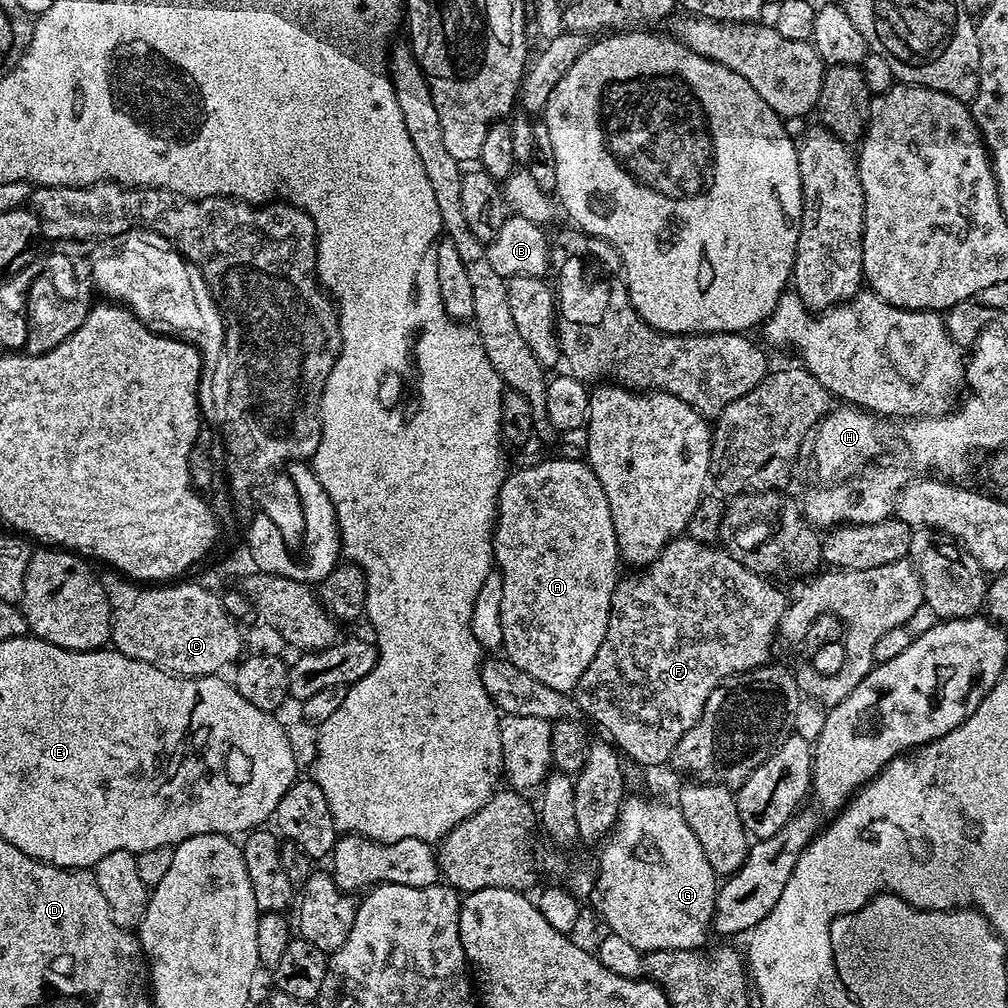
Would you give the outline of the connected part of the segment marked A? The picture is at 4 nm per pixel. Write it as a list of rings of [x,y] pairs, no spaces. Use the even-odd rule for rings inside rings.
[[[583,459],[580,460],[544,460],[541,464],[532,464],[529,468],[509,471],[502,482],[500,497],[496,503],[496,526],[492,533],[492,554],[498,569],[498,583],[501,590],[502,652],[506,659],[518,670],[526,670],[530,678],[551,686],[553,690],[571,693],[576,683],[586,674],[586,666],[594,662],[602,638],[606,638],[606,626],[612,609],[612,595],[616,589],[618,573],[616,564],[621,563],[620,551],[616,545],[614,522],[610,518],[610,502],[606,502],[606,490],[598,482],[594,470]]]

